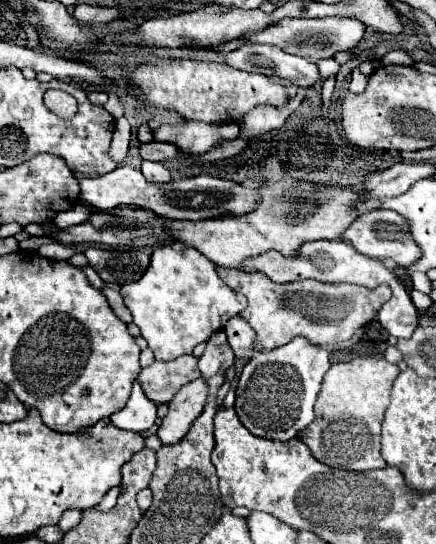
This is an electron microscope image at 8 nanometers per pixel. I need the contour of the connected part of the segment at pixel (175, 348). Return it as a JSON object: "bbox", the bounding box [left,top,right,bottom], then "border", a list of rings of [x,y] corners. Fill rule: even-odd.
{"bbox":[120,243,246,361],"border":[[[178,243],[156,247],[144,277],[122,285],[120,295],[158,361],[190,355],[196,345],[224,329],[228,319],[246,307],[246,297],[216,277],[210,259],[194,247],[178,247]]]}

